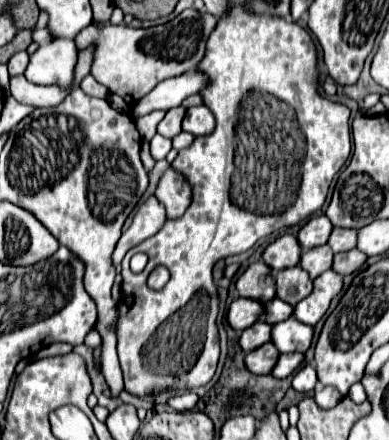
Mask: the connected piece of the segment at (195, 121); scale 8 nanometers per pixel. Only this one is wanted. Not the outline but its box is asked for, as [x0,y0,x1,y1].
[182,105,216,137]

